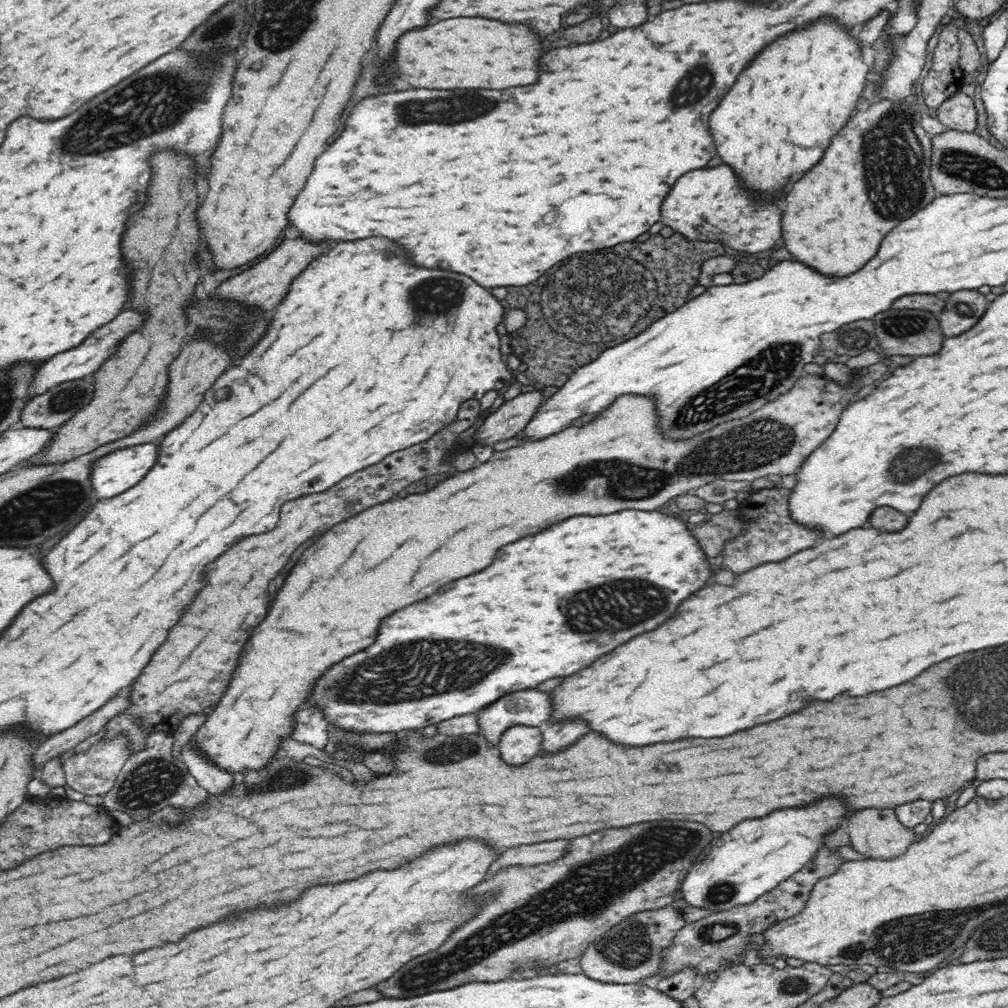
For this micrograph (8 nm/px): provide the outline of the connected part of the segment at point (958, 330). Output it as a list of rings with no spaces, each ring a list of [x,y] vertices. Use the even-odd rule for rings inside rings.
[[[978,289],[959,290],[948,296],[942,314],[936,318],[940,320],[940,328],[946,336],[958,336],[982,318],[988,305],[986,296],[980,294]]]

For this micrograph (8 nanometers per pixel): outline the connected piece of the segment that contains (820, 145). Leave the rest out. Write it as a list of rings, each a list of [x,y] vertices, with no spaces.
[[[820,18],[814,24],[804,26],[802,30],[790,32],[790,34],[774,40],[772,46],[766,46],[766,50],[762,50],[762,54],[758,54],[758,58],[754,58],[754,62],[750,62],[750,66],[742,72],[742,76],[738,76],[738,82],[730,88],[726,98],[722,98],[722,104],[718,108],[714,108],[714,114],[710,114],[710,134],[712,134],[715,144],[716,154],[720,155],[722,162],[734,169],[734,173],[738,175],[738,180],[742,181],[744,189],[748,189],[748,191],[752,191],[754,195],[760,195],[760,197],[770,196],[772,192],[782,192],[782,186],[790,186],[791,188],[792,184],[806,170],[810,170],[810,166],[814,166],[823,157],[831,138],[849,122],[851,116],[856,112],[858,100],[864,90],[863,86],[867,81],[868,66],[864,63],[860,49],[861,45],[856,42],[856,38],[846,27],[840,26],[832,18]]]

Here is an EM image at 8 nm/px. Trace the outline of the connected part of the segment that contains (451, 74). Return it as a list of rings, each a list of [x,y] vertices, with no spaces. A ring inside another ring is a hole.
[[[450,18],[402,34],[394,54],[394,72],[412,88],[504,90],[536,82],[540,48],[542,42],[526,26],[486,18]]]

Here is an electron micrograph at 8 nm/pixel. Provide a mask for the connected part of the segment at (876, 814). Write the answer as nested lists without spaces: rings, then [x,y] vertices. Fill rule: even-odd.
[[[893,809],[860,810],[850,822],[851,848],[868,859],[896,858],[919,837],[897,819]]]

